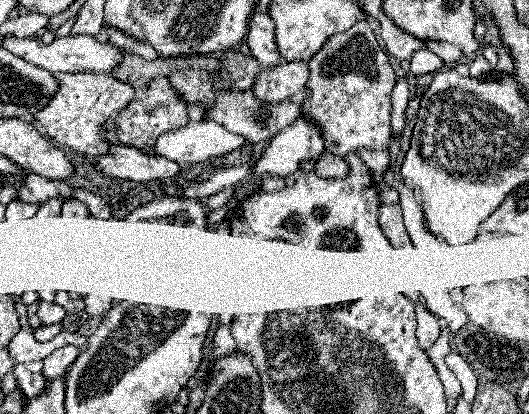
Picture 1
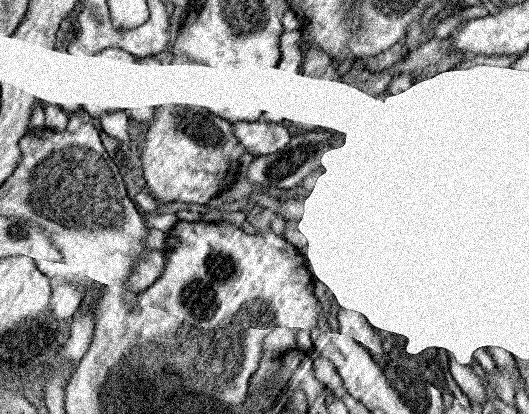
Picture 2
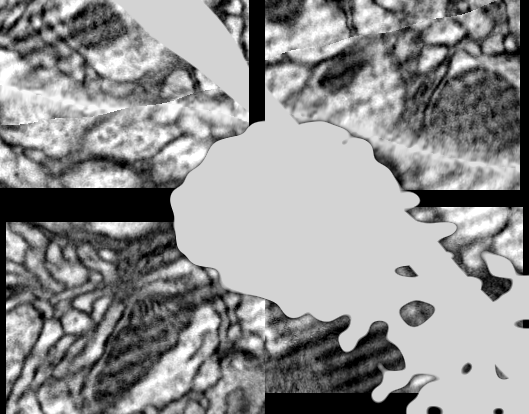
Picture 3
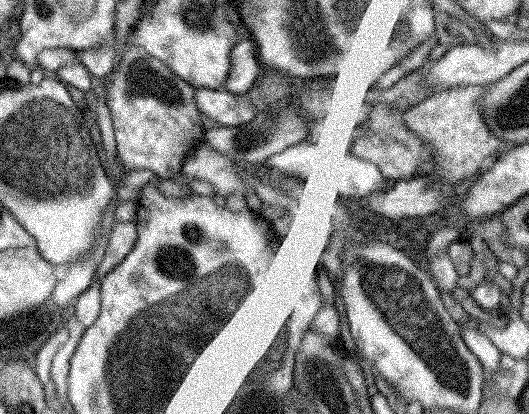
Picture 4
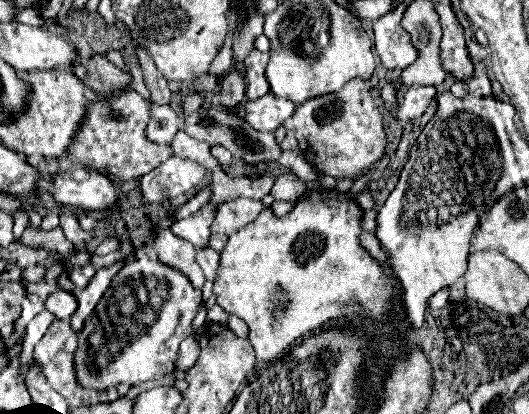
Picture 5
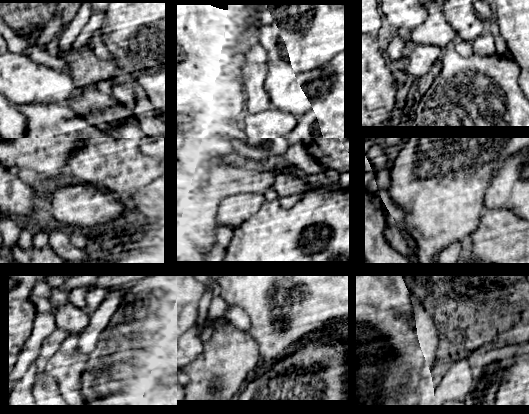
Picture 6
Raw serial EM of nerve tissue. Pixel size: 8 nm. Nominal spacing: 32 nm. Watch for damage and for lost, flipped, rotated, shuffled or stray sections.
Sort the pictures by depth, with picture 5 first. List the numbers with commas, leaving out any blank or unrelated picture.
5, 6, 3, 2, 4, 1

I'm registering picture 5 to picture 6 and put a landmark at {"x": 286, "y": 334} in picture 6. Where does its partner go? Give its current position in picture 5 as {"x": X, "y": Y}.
{"x": 282, "y": 340}

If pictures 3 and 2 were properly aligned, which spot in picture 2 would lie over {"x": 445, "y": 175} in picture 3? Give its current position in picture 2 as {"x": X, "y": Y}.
{"x": 125, "y": 234}

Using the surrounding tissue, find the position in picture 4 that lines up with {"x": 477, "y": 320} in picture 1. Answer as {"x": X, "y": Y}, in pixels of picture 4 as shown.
{"x": 39, "y": 298}

